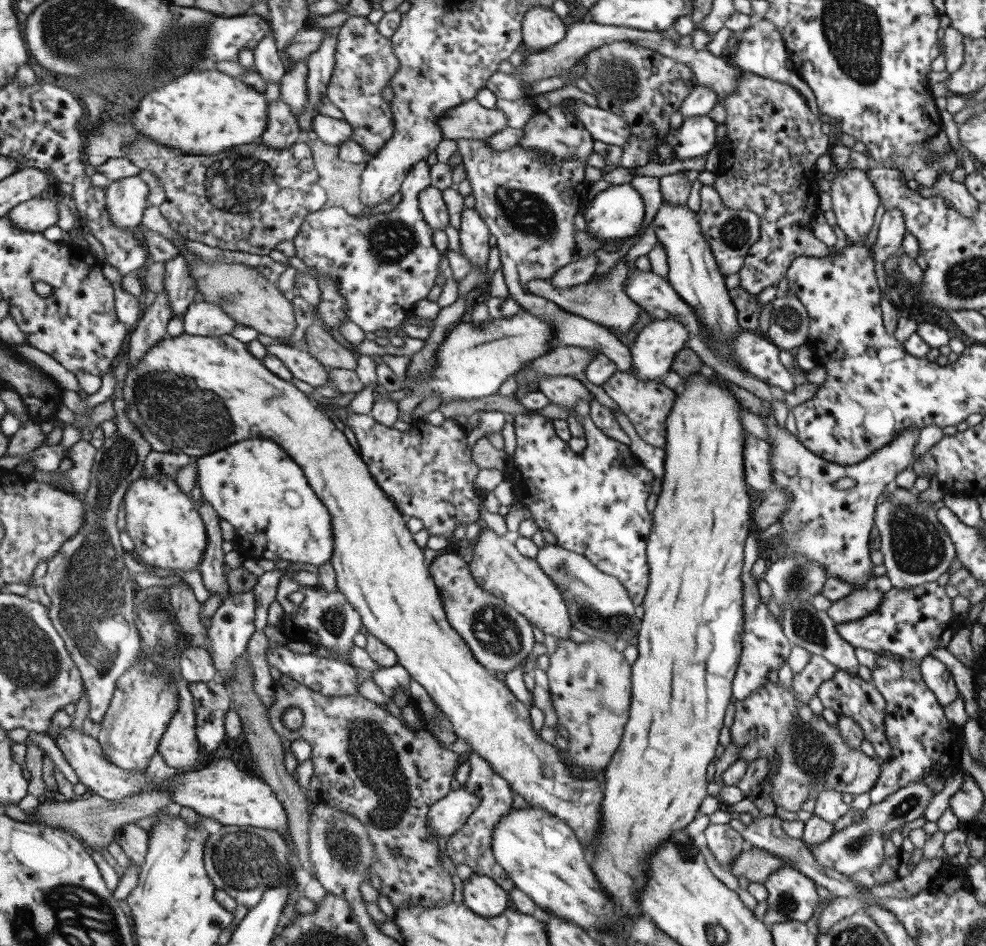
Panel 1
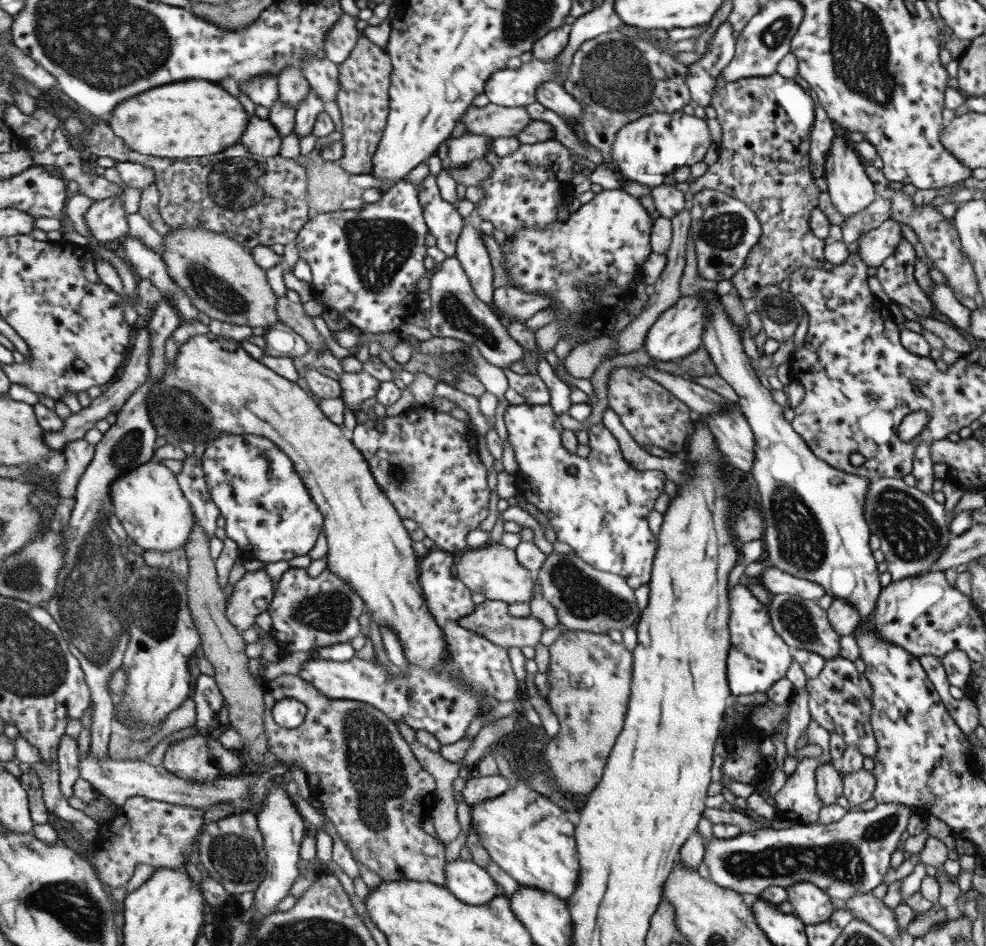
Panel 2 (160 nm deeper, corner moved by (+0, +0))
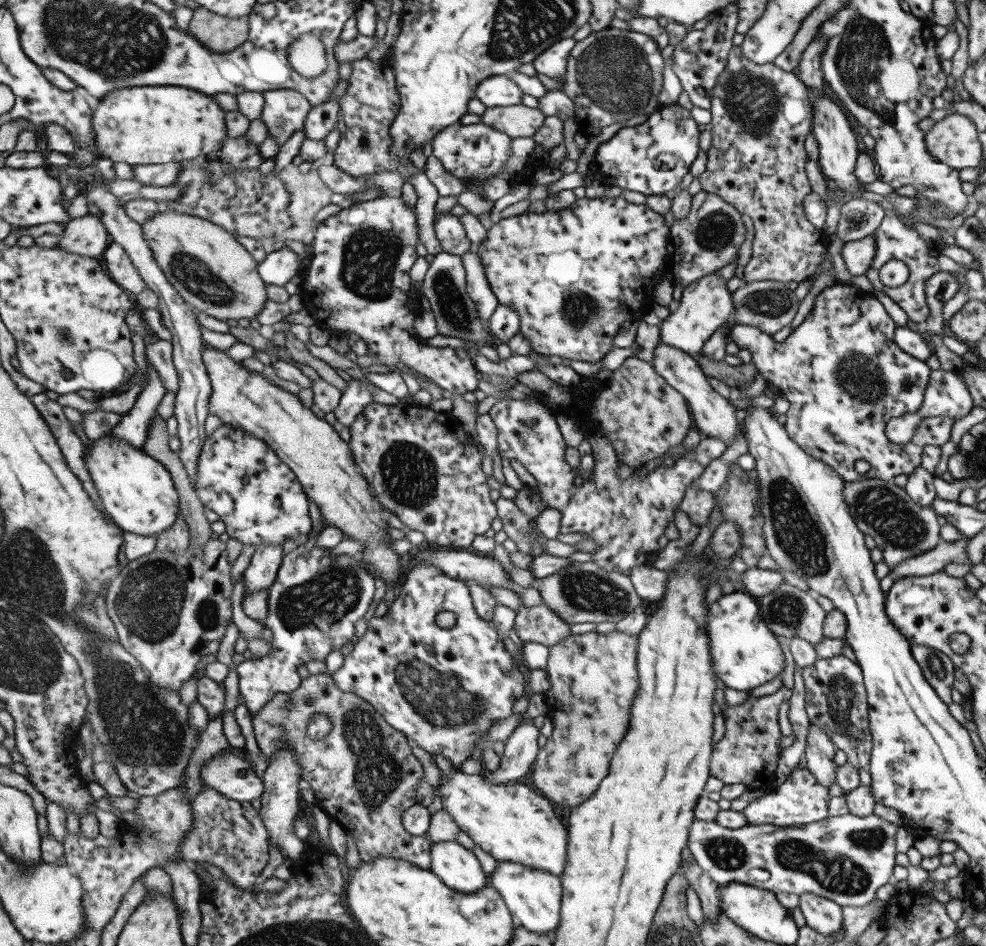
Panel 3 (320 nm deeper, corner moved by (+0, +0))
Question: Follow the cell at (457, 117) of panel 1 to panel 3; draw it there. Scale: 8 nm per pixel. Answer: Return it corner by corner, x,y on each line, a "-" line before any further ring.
520,105
487,107
481,123
509,134
511,138
533,138
545,116
536,108

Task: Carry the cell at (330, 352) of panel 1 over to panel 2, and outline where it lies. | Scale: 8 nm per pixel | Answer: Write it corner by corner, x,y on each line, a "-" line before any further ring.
279,297
277,303
278,316
281,322
296,330
308,342
317,354
326,348
323,336
317,332
313,318
303,310
303,303
291,302
289,298

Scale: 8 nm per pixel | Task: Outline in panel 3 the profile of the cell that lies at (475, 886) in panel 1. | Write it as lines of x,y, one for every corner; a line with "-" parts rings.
455,840
433,843
431,869
447,886
464,893
476,893
490,884
477,856

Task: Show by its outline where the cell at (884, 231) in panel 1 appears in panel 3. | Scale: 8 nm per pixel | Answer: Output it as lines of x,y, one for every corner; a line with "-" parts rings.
872,235
844,242
840,254
850,275
861,276
865,274
874,255

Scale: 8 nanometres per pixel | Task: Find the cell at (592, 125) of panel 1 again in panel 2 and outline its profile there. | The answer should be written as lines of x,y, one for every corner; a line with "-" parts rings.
541,81
537,87
537,102
544,108
555,112
559,118
574,118
581,124
581,104
565,92
561,83

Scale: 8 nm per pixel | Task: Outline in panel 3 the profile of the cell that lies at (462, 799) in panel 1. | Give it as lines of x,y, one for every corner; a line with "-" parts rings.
523,719
519,723
505,743
500,769
487,777
494,785
510,785
531,770
537,758
537,734
533,719

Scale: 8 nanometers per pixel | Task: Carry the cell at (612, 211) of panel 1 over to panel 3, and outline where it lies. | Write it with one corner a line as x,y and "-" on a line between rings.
606,196
595,198
583,197
575,200
567,208
559,211
545,211
537,214
521,213
512,217
505,217
494,221
488,230
486,241
483,241
476,250
482,258
485,273
488,275
493,292
497,295
500,304
507,304
521,315
520,332
528,340
530,346
537,354
544,356
561,356
566,361
580,360
581,362
597,363
612,348
612,342
621,324
627,321
636,321
651,306
653,301
653,286
659,281
661,267
666,254
666,239
668,226
663,221
663,215
649,210
644,204
627,203
619,196

